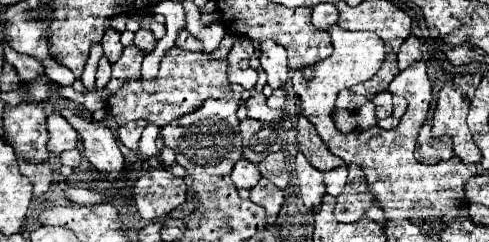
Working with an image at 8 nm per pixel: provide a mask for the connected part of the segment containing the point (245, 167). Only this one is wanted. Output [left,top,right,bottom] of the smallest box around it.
[230,159,260,189]

